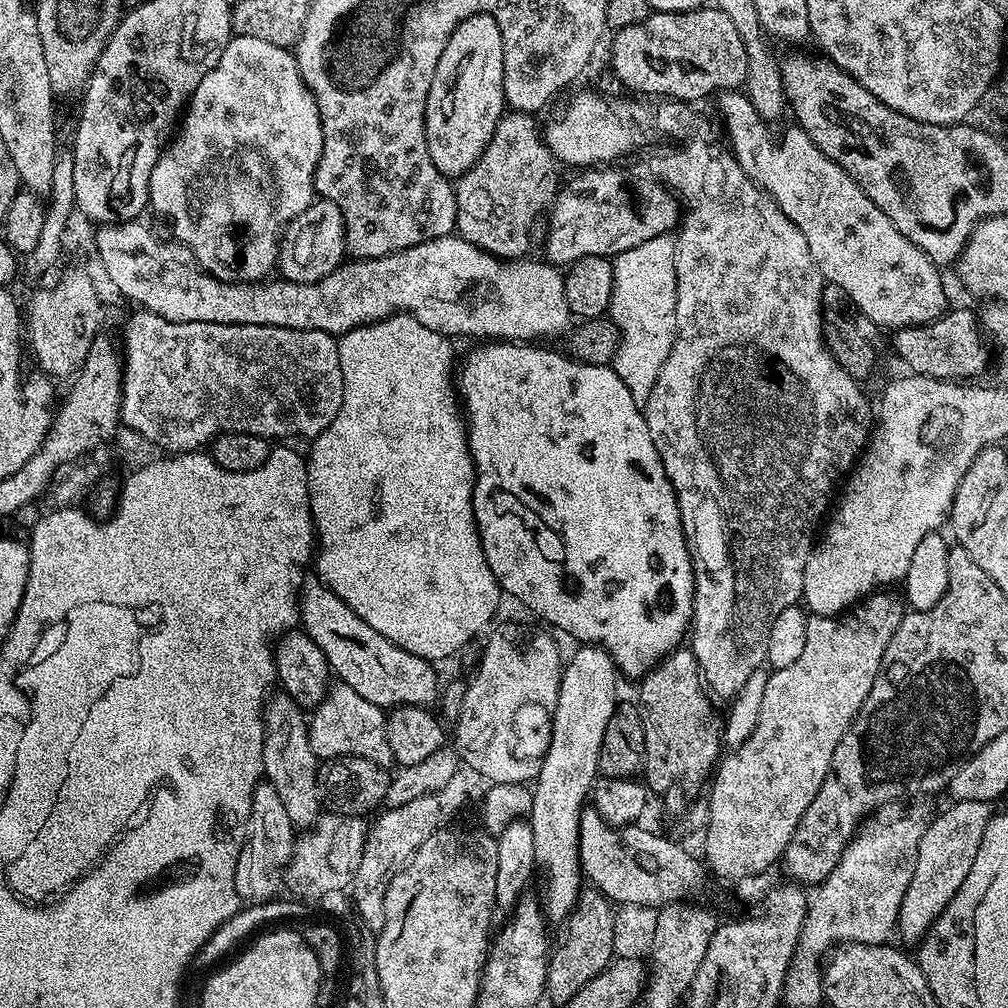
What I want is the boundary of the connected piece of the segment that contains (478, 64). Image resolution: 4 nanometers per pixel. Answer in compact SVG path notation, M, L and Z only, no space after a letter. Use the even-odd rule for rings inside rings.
M483 12L466 18L450 34L450 42L446 50L442 50L442 58L438 58L438 66L434 78L430 82L430 94L426 98L426 146L430 150L430 158L442 175L459 178L469 172L478 162L478 158L486 150L500 117L506 111L504 98L504 47L502 46L502 30L496 17Z

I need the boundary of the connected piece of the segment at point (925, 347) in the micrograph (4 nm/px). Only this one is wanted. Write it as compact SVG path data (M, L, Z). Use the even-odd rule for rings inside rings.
M956 308L945 311L940 319L933 324L919 324L913 328L901 328L895 333L892 344L896 347L896 352L900 355L900 360L905 364L909 373L918 376L929 376L939 380L954 380L957 382L972 382L984 371L990 368L990 344L978 323L978 316L968 308Z

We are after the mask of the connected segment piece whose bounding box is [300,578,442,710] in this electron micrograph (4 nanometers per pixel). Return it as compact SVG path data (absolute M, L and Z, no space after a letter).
M312 578L309 584L307 581L303 585L300 593L300 624L302 631L316 643L318 650L326 654L326 662L335 679L350 686L350 690L357 694L362 694L366 702L374 702L374 706L385 710L400 708L404 704L423 708L437 703L442 680L436 677L436 672L432 669L435 667L429 661L399 648L397 644L390 642L390 638L382 638L382 634L378 634L374 626L366 626L366 622L362 622L362 618L358 618L358 614L354 614L354 610L350 610L350 606L346 606L346 602L342 602L338 594L331 592L319 579Z

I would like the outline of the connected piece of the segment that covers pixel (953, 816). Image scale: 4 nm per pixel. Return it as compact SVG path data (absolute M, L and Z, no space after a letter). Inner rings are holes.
M958 800L949 805L929 821L919 843L914 875L903 895L902 906L899 907L898 936L912 945L923 939L937 917L952 902L962 882L968 880L968 871L962 865L976 862L986 826L994 815L993 805L986 800Z

